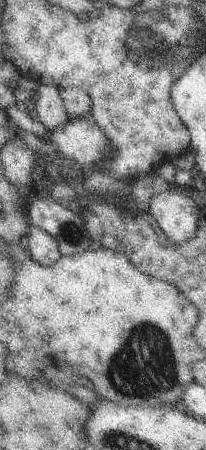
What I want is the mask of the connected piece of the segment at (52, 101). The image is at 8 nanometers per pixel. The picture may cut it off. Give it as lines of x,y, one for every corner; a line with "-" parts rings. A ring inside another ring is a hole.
39,83
38,102
36,106
38,119
49,126
51,131
65,126
73,120
69,114
65,99
62,95
62,89
57,85

